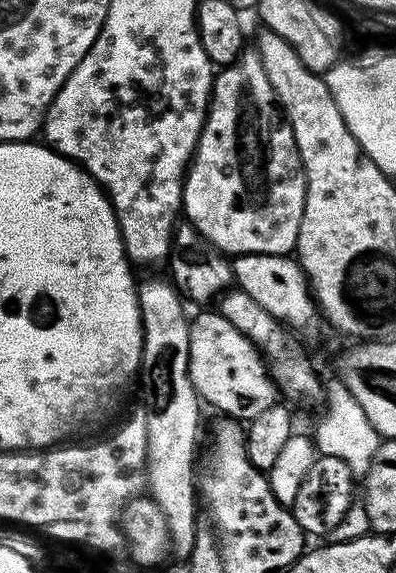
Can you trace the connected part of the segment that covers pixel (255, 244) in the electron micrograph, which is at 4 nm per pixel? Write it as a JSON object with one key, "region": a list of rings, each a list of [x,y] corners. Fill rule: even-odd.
{"region":[[[245,49],[231,64],[225,65],[220,75],[215,75],[210,86],[210,101],[204,119],[204,126],[200,129],[200,138],[196,141],[195,151],[190,159],[190,165],[184,175],[184,205],[183,213],[188,214],[187,221],[196,230],[197,235],[205,238],[209,247],[215,248],[225,256],[239,256],[241,254],[282,254],[291,255],[297,249],[300,241],[300,221],[304,215],[304,172],[300,165],[300,156],[292,140],[292,130],[287,121],[282,120],[278,113],[277,96],[272,91],[268,73],[259,53],[255,49]]]}

